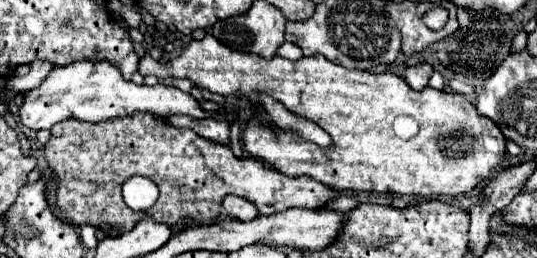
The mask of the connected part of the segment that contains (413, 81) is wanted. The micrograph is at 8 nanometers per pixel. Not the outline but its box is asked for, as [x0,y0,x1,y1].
[405,63,433,89]

